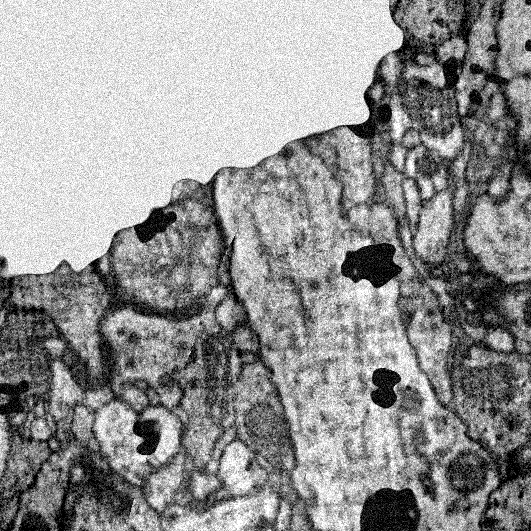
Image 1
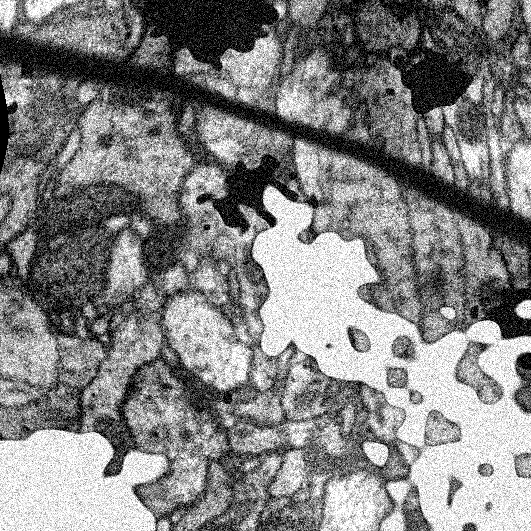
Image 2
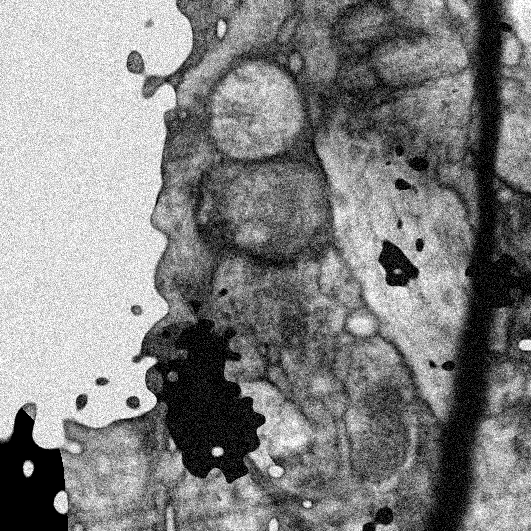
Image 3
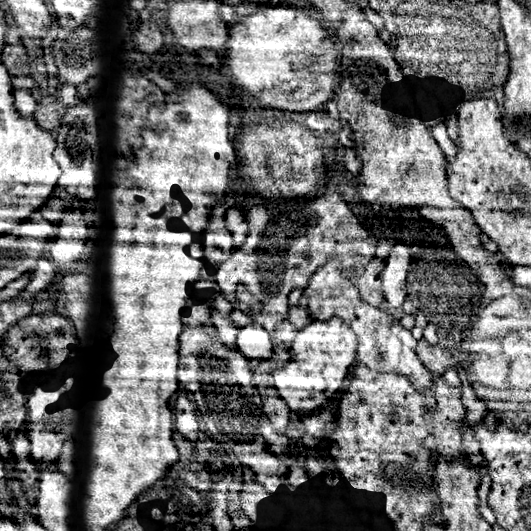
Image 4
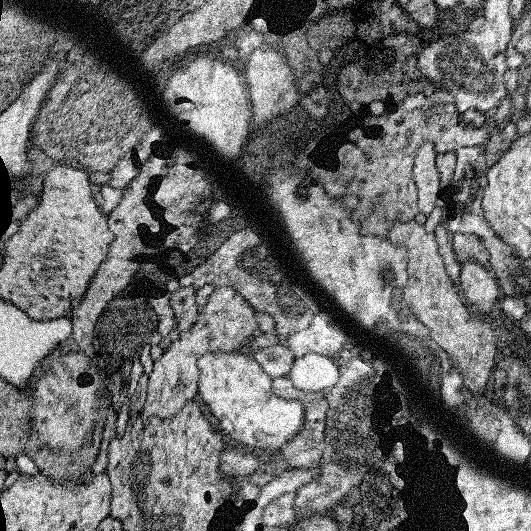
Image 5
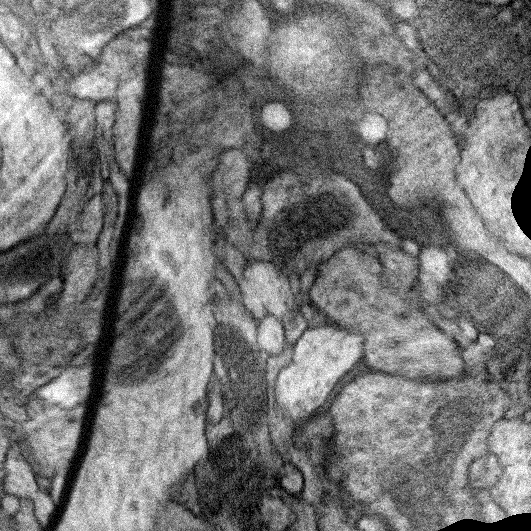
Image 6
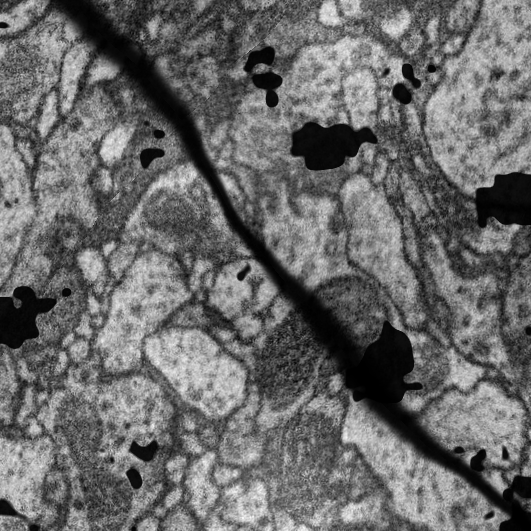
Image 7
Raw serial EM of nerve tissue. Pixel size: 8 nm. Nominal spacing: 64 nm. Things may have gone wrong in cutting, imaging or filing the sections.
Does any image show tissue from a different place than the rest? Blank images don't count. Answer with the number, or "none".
none

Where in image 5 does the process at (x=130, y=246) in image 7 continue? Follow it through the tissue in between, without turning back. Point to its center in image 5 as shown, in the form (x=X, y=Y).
(x=183, y=303)

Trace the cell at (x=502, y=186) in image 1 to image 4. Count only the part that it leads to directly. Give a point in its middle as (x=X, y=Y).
(x=23, y=103)

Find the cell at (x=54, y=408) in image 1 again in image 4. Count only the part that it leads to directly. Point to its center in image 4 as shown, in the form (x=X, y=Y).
(x=394, y=269)

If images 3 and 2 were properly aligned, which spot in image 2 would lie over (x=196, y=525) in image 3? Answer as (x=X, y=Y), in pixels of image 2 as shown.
(x=115, y=415)

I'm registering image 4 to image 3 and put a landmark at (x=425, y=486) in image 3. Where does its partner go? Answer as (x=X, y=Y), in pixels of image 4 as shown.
(x=205, y=456)

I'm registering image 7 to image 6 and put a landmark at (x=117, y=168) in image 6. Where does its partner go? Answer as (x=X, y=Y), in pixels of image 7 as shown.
(x=381, y=154)

